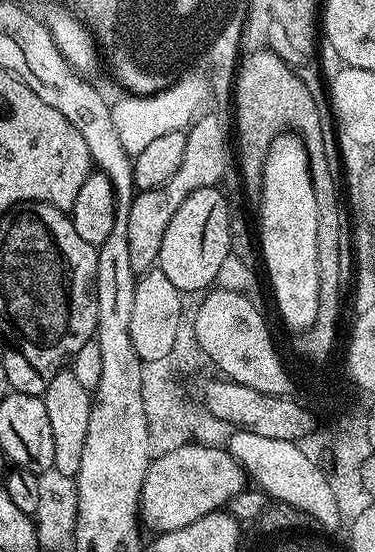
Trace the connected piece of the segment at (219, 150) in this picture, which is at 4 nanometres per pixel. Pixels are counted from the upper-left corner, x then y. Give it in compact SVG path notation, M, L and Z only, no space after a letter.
M211 111L196 116L186 134L185 156L181 159L181 167L177 167L176 173L161 188L136 192L133 207L129 209L129 259L133 262L133 271L136 275L156 268L161 251L161 239L165 239L165 227L169 227L173 211L177 211L177 207L181 207L181 203L185 203L185 199L189 199L193 191L218 186L219 180L227 173L227 133Z

